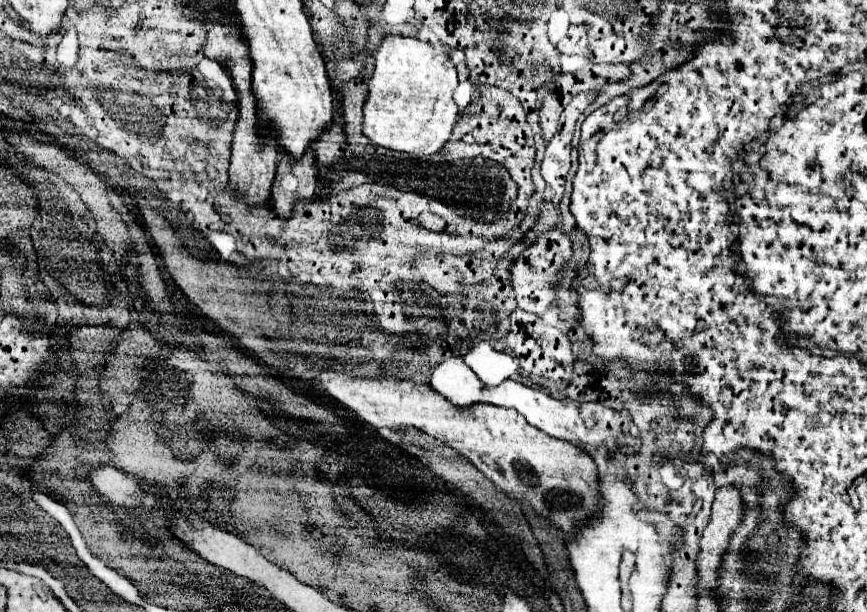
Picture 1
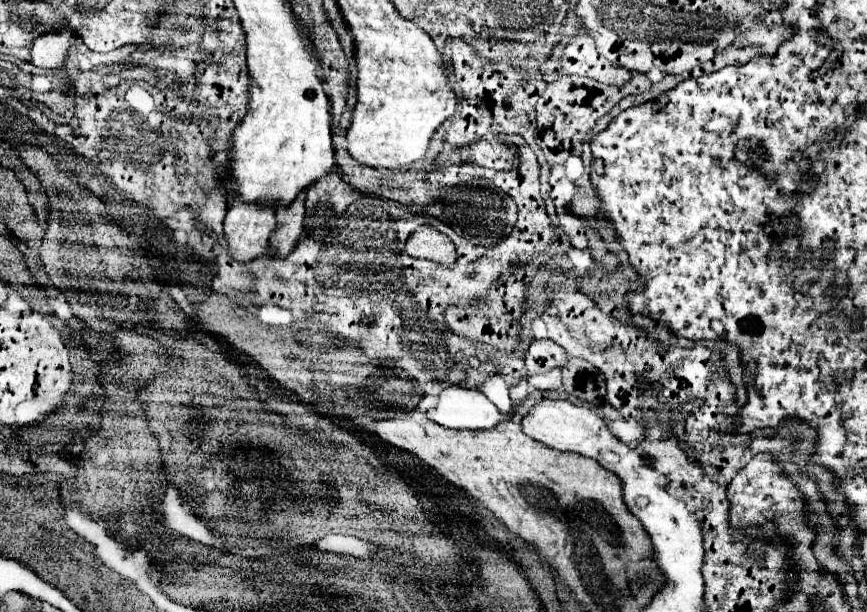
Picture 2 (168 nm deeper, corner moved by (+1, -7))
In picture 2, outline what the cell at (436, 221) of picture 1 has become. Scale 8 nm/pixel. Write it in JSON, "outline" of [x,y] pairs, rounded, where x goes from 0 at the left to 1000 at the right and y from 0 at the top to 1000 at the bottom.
{"outline":[[[497,369],[481,373],[479,382],[474,382],[474,389],[469,392],[467,412],[474,422],[499,425],[499,428],[511,431],[511,435],[520,435],[527,425],[522,395]]]}

